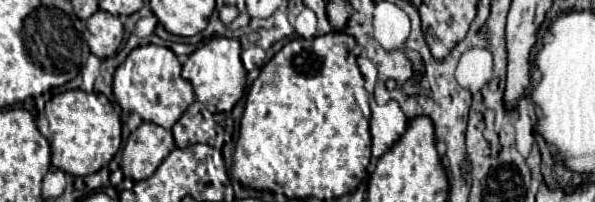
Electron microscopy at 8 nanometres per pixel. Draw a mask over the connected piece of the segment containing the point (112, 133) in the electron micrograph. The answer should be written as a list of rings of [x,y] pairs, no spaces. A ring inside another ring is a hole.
[[[68,90],[53,95],[42,111],[35,116],[39,131],[51,147],[51,163],[72,176],[88,176],[104,168],[120,148],[120,116],[104,94],[86,94],[82,90]]]

